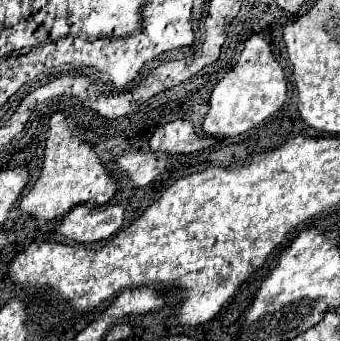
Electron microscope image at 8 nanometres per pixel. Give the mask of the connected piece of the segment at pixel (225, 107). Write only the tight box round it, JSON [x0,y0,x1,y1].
[203,34,287,138]

